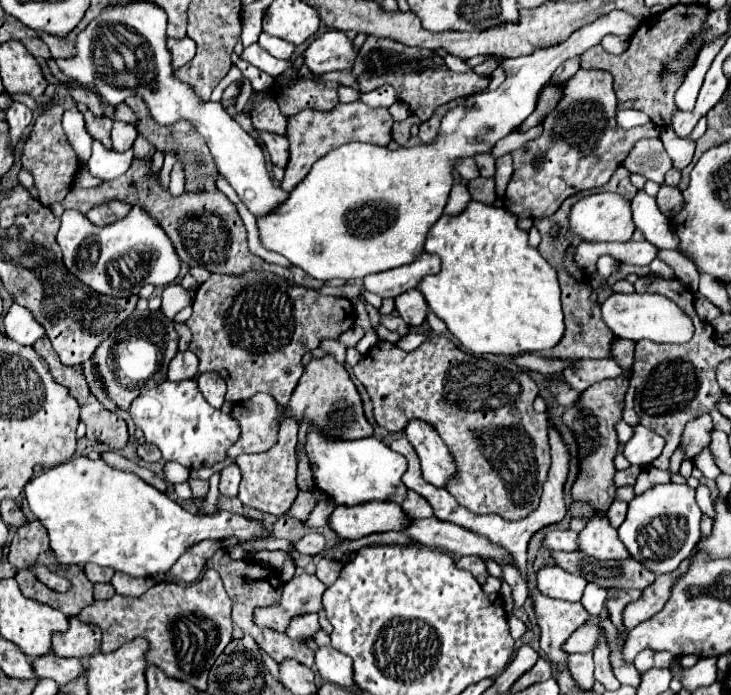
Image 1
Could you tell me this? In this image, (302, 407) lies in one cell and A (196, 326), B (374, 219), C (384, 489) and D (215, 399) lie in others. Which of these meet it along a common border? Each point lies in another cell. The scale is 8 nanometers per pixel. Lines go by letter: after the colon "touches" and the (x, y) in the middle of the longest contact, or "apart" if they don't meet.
A: touches (295, 387)
B: apart
C: touches (338, 439)
D: apart

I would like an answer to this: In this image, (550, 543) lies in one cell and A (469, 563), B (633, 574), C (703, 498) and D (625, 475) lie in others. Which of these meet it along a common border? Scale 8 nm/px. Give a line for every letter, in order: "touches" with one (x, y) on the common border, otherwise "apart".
A: apart
B: touches (563, 550)
C: apart
D: apart

